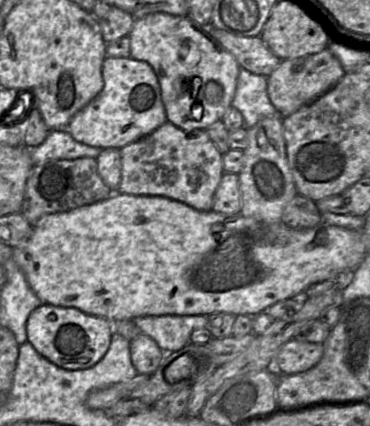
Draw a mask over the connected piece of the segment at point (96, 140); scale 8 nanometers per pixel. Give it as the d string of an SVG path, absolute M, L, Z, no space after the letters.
M107 56L102 65L102 78L101 92L76 112L65 128L77 142L101 149L121 149L167 122L158 79L148 63L131 57Z

